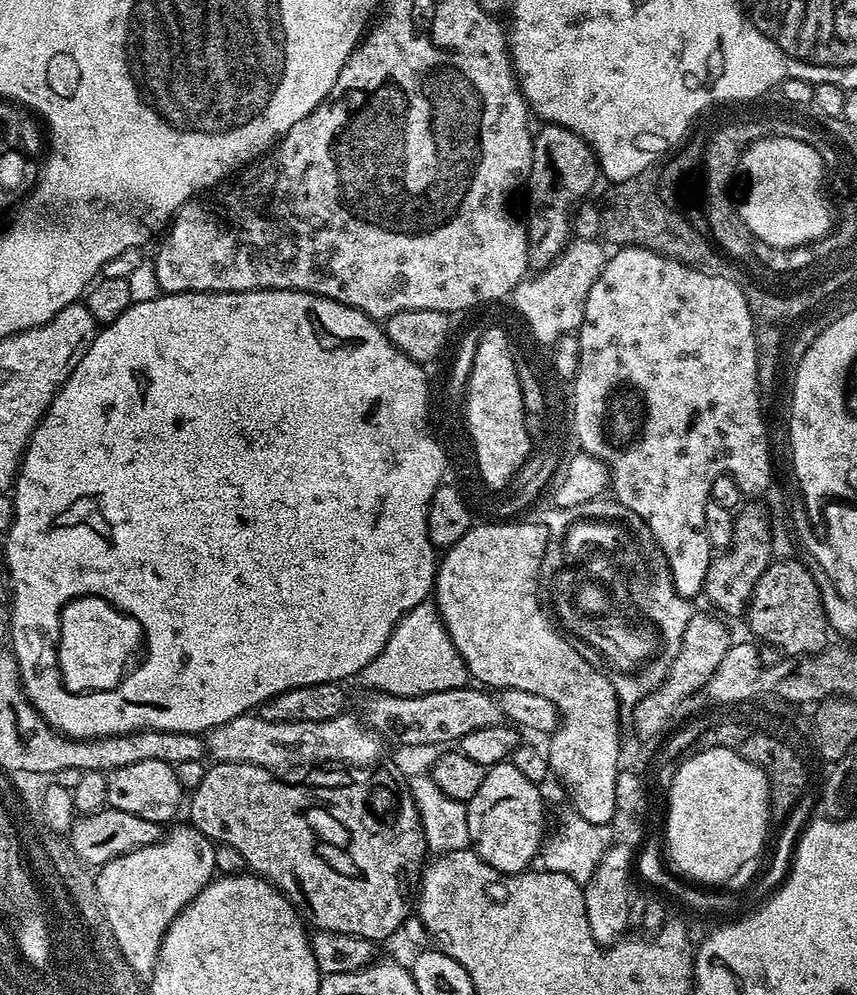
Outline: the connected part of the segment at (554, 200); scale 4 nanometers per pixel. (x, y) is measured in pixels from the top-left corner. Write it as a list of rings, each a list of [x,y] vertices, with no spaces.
[[[541,123],[535,129],[532,137],[532,165],[526,181],[528,192],[528,216],[526,227],[528,230],[528,263],[533,269],[549,268],[560,256],[570,239],[570,213],[573,211],[575,200],[580,200],[596,184],[598,180],[598,165],[596,156],[584,139],[570,130],[557,124]]]

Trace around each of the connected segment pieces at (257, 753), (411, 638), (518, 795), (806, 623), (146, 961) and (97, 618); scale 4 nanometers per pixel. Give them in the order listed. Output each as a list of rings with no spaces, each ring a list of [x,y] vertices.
[[[245,714],[213,728],[206,736],[206,752],[222,764],[257,764],[281,770],[291,764],[320,764],[332,760],[336,766],[374,764],[381,759],[379,732],[368,727],[359,715],[345,714],[326,722],[266,722],[259,714]]]
[[[427,600],[400,619],[386,646],[364,668],[362,679],[368,688],[392,696],[412,697],[438,690],[465,687],[470,680],[465,660],[458,654],[453,640],[441,622],[433,601]]]
[[[505,762],[489,767],[482,778],[482,786],[478,786],[478,794],[467,800],[466,826],[470,826],[468,843],[473,852],[494,866],[494,870],[509,874],[523,872],[533,867],[532,859],[535,856],[537,859],[541,855],[546,832],[544,834],[544,796],[540,789],[541,785],[526,778],[514,763]]]
[[[796,558],[777,559],[758,578],[747,604],[746,619],[757,636],[755,639],[777,644],[789,657],[809,656],[813,649],[830,639],[826,600],[820,597],[820,588],[812,577],[813,569],[809,568],[799,564]]]
[[[191,826],[171,828],[158,842],[99,865],[95,873],[98,898],[102,898],[110,930],[114,930],[114,938],[118,938],[118,950],[122,950],[122,958],[130,962],[132,970],[141,978],[151,977],[162,938],[174,918],[218,872],[213,841]]]
[[[101,596],[76,597],[70,603],[64,604],[60,611],[60,644],[57,652],[64,685],[72,692],[81,694],[116,688],[126,674],[132,654],[141,649],[142,643],[141,626],[131,613],[122,612]]]

